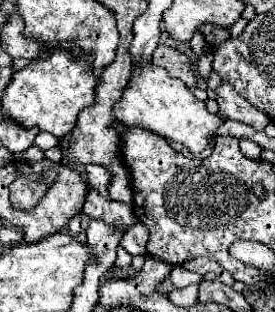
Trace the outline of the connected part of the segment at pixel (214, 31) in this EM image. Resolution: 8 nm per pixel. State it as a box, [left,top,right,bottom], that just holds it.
[201,25,229,47]

